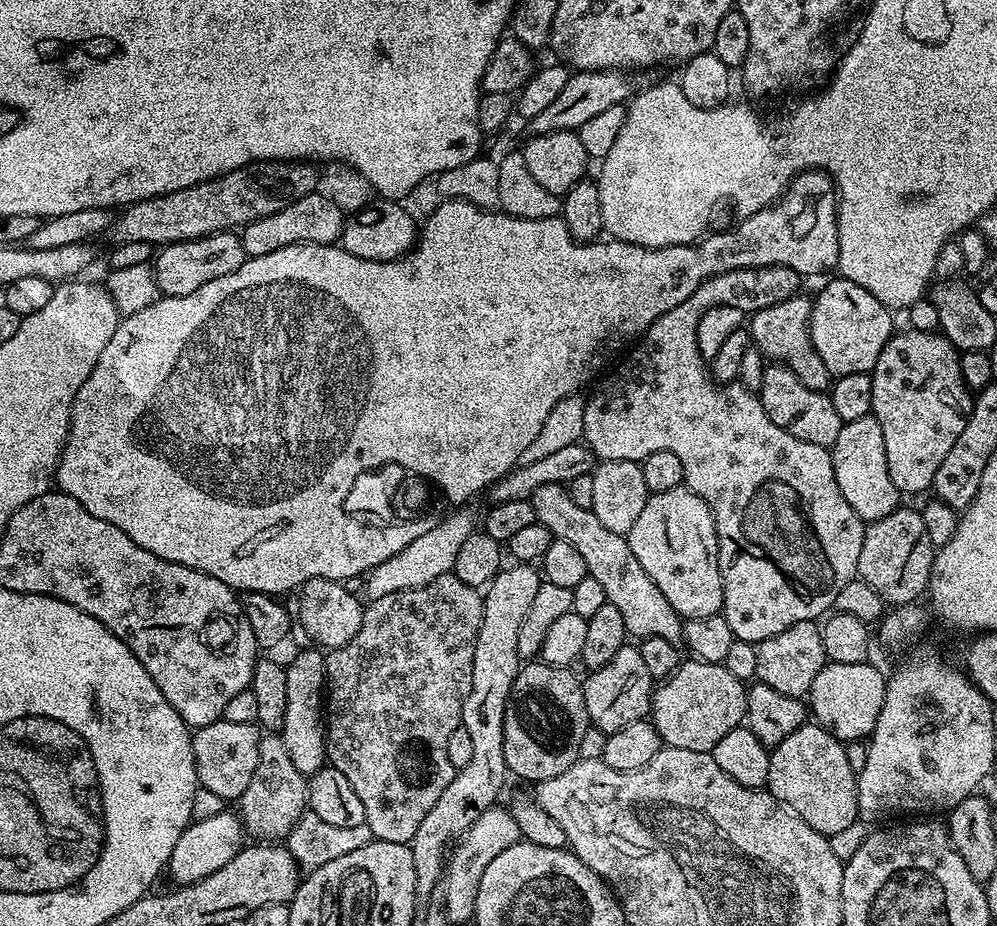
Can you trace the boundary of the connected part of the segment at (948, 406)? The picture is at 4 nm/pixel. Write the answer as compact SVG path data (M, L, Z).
M912 328L909 332L897 331L886 342L882 354L878 354L878 362L872 368L870 373L874 382L874 402L872 403L871 415L876 417L878 426L882 426L882 438L886 438L886 466L890 466L890 482L894 482L896 489L902 494L908 492L928 492L934 482L934 474L938 474L938 466L942 466L942 461L946 459L946 454L950 454L950 449L954 442L958 442L958 434L962 434L965 413L956 409L956 404L971 405L974 400L973 393L964 386L962 370L960 369L960 352L950 341L946 339L939 331L923 332L920 328Z

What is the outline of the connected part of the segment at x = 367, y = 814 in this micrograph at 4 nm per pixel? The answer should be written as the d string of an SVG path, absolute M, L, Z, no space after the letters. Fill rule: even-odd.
M454 574L443 576L442 578L434 578L434 582L430 582L421 588L414 590L402 590L394 594L386 594L382 598L371 601L364 609L364 617L362 618L362 626L358 626L358 634L354 634L354 638L350 638L350 642L346 642L346 646L331 649L327 653L324 662L324 674L326 677L326 760L329 765L338 770L342 770L342 774L346 774L346 778L350 781L350 786L354 786L358 798L362 801L364 807L364 818L372 832L373 837L377 840L385 840L386 842L398 842L399 844L408 844L414 838L414 830L418 830L418 826L422 822L422 818L426 818L426 813L434 806L434 802L438 802L438 797L442 795L442 790L446 790L446 786L450 786L450 782L456 776L456 768L450 766L450 757L446 755L446 745L450 743L450 734L454 734L454 730L458 730L462 725L462 706L466 702L466 694L470 694L470 686L472 685L472 675L474 674L474 646L478 642L478 630L482 626L482 610L484 609L484 598L479 588L471 588L466 586L466 582L462 582L462 578L458 578Z

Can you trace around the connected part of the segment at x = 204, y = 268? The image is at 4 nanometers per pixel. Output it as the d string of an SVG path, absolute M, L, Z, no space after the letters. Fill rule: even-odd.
M235 231L215 232L197 240L165 244L155 253L152 264L152 273L156 275L156 291L160 296L194 294L194 290L198 290L198 286L206 286L206 282L214 282L214 278L226 278L226 274L234 274L234 270L238 270L238 266L242 266L245 259L244 247Z

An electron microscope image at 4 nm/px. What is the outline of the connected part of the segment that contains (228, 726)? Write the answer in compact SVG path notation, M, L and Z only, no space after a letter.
M222 718L192 732L192 749L196 763L196 778L200 788L218 794L225 802L239 801L254 778L254 766L258 766L258 746L262 732L256 724L226 722Z

